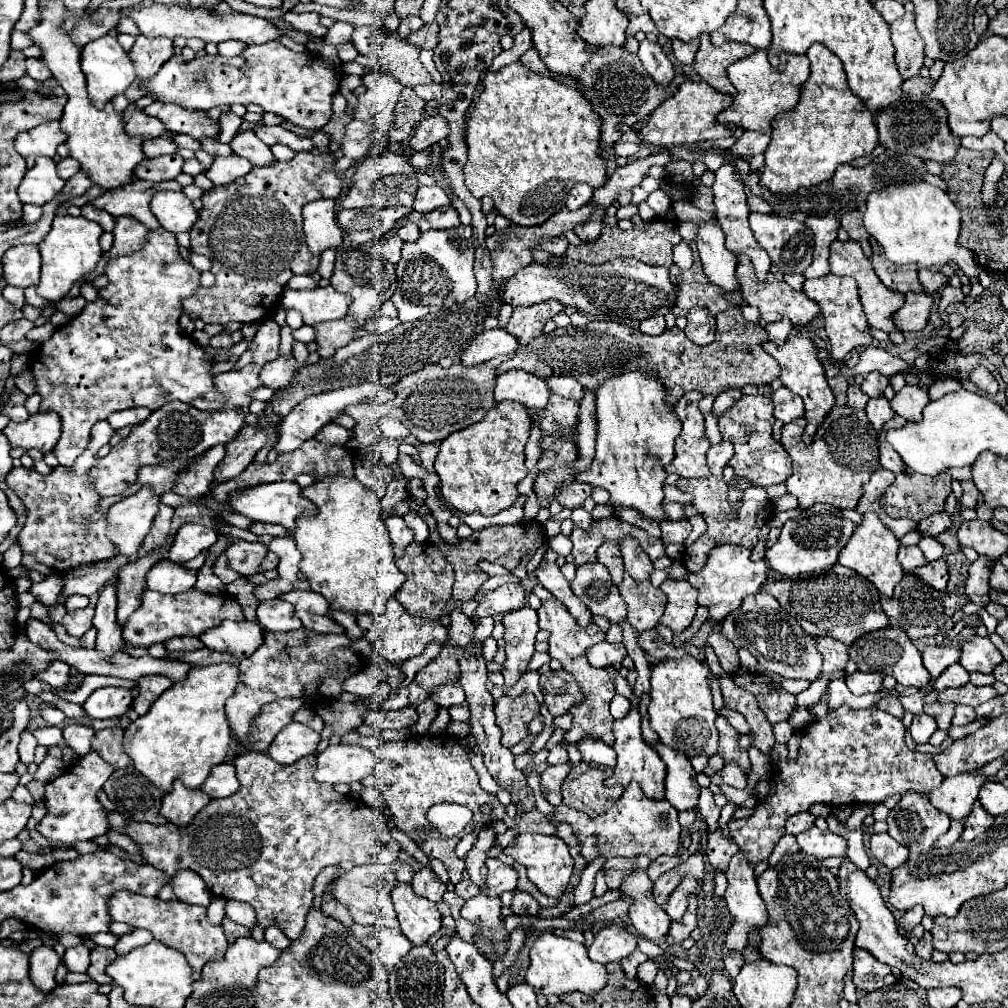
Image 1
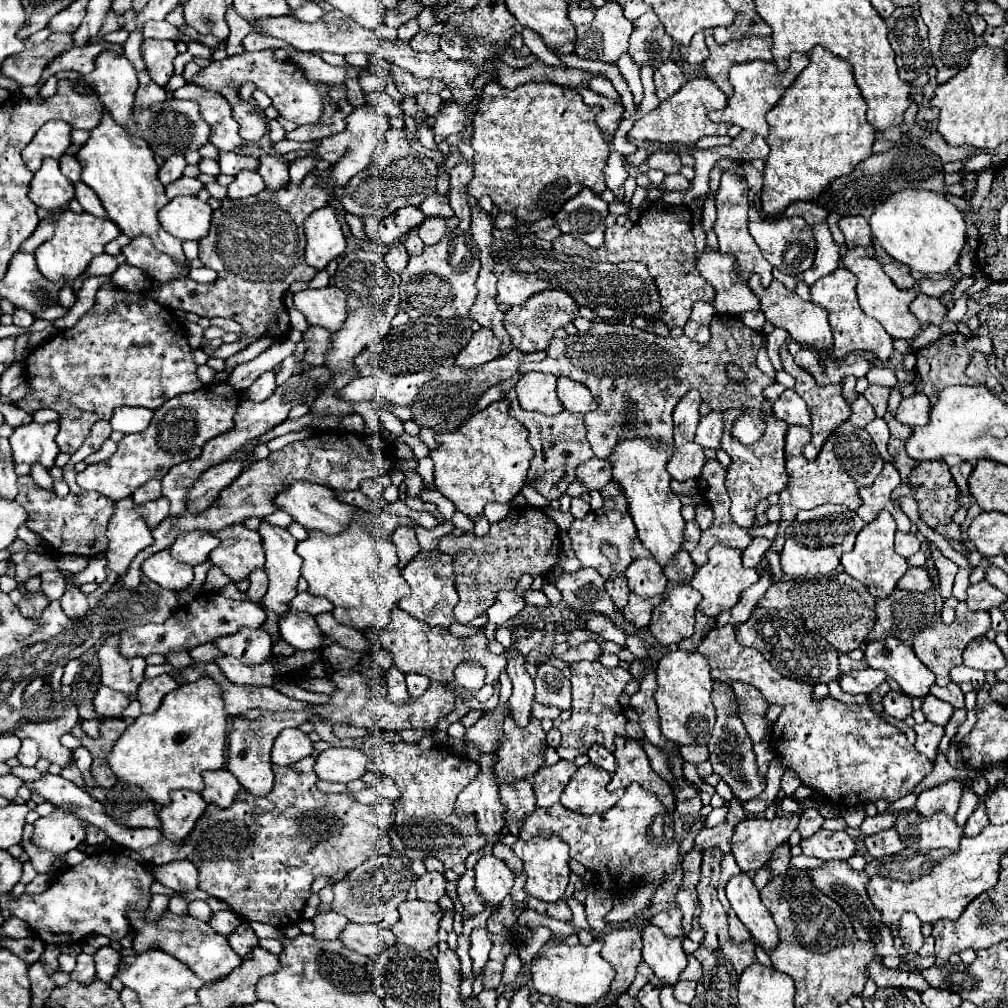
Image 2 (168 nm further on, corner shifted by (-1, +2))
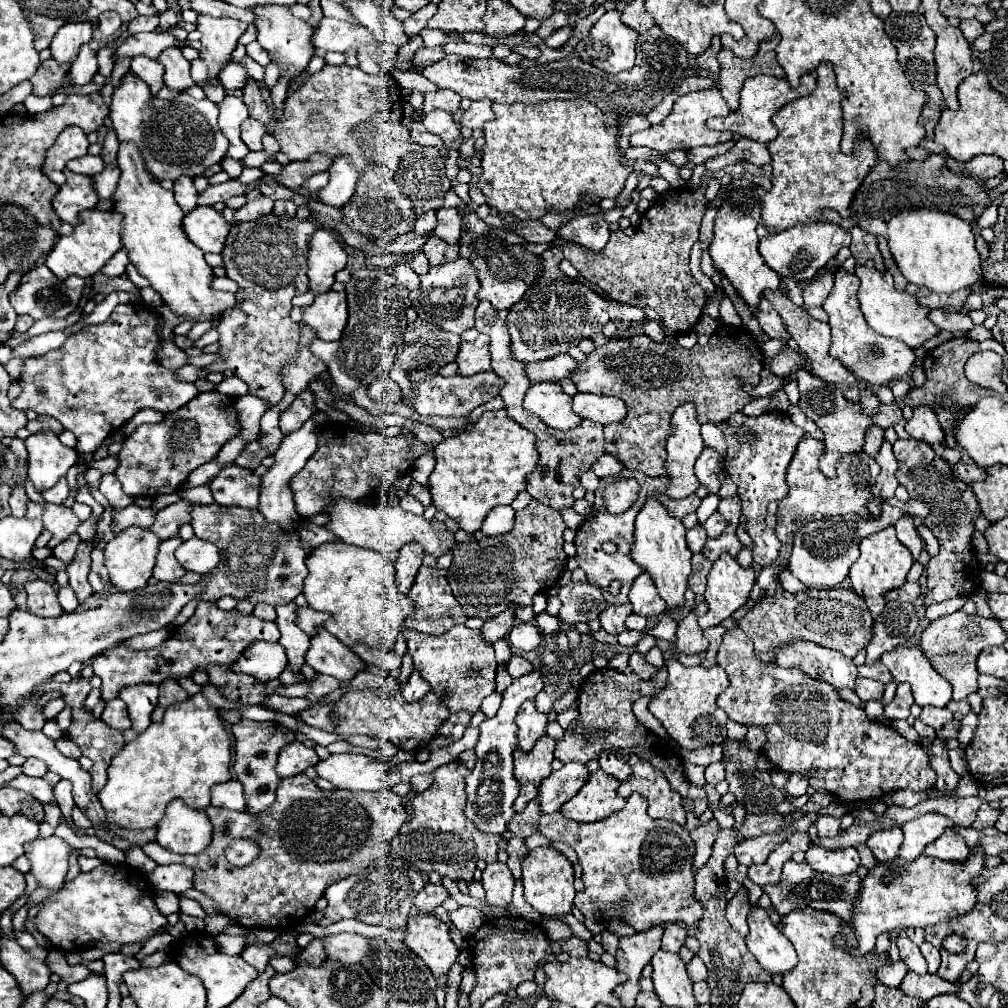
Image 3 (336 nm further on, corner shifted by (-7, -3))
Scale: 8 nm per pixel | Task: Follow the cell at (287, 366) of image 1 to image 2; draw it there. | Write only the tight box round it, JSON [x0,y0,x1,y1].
[249,371,275,401]

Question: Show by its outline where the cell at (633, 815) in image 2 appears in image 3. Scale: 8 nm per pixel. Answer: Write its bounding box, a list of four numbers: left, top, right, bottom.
[539,792,703,932]

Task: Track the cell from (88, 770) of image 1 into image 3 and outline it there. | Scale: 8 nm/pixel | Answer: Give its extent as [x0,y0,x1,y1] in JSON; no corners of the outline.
[25,836,73,890]

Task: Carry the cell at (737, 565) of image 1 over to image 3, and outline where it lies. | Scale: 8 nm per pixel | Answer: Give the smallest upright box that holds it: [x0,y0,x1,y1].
[699,554,753,630]

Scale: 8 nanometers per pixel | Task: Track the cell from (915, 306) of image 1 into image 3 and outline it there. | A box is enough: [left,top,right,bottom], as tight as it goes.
[929,310,973,332]

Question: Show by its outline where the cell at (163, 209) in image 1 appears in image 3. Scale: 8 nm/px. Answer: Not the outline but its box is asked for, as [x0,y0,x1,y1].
[183,206,231,254]

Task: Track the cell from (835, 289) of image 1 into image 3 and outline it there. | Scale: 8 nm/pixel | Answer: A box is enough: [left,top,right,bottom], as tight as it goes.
[823,268,915,386]

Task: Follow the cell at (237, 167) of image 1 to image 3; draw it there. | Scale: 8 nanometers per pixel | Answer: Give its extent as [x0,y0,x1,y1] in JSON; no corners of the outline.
[235,196,273,224]

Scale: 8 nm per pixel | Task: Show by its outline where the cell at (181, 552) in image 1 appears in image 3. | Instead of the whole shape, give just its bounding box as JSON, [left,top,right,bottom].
[175,536,219,574]

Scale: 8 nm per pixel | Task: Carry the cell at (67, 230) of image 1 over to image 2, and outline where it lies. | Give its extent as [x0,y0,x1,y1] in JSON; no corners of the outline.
[35,209,119,285]

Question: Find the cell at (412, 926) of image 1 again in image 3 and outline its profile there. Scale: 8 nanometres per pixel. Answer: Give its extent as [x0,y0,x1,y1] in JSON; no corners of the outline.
[405,914,459,978]

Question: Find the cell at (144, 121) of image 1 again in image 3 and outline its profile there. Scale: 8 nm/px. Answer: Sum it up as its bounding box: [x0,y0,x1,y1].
[131,56,165,94]

